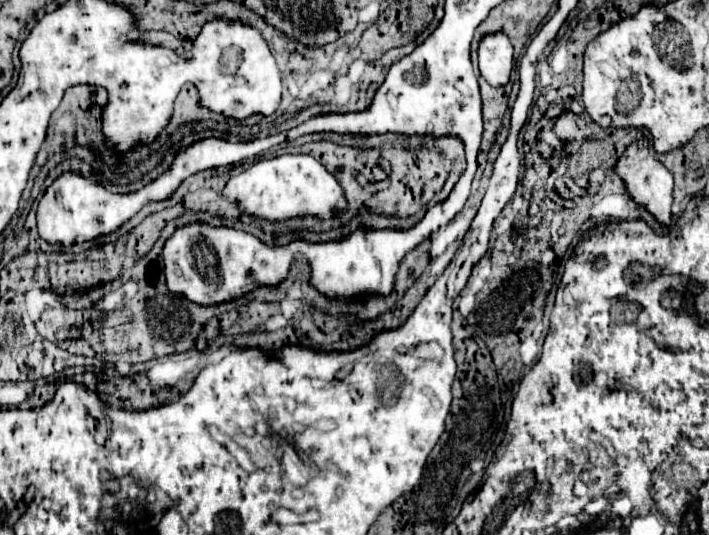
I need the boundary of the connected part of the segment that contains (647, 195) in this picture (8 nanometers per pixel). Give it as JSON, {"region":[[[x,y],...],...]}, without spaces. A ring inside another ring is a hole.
{"region":[[[641,138],[637,142],[633,142],[631,146],[627,146],[627,150],[621,154],[621,158],[615,162],[613,170],[619,174],[619,178],[623,180],[627,194],[631,196],[631,200],[645,208],[649,214],[653,214],[661,224],[669,224],[671,222],[671,202],[673,202],[673,176],[671,172],[649,152],[649,142],[647,138]]]}

